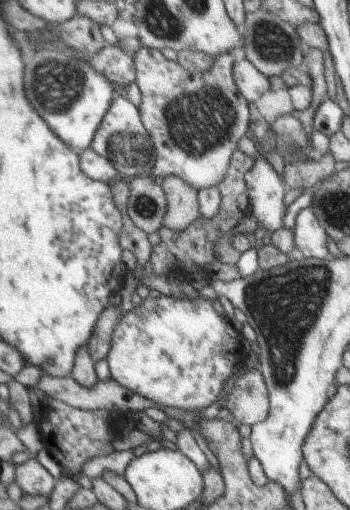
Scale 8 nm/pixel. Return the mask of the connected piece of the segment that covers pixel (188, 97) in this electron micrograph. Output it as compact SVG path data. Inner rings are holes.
M142 47L133 54L135 70L134 82L140 91L142 124L153 137L155 161L152 178L159 180L168 175L181 177L194 188L208 188L221 182L228 172L229 160L234 152L234 144L242 138L248 128L248 105L245 97L237 91L233 79L234 61L231 53L213 58L211 67L203 73L185 70L176 61L166 59L158 49Z

